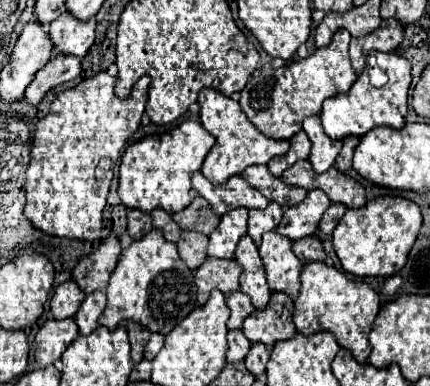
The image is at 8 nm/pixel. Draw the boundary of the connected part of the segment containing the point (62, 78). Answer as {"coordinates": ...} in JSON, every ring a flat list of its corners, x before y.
{"coordinates":[[57,55,51,59,51,63,47,63,47,67,43,67,43,71,39,71,39,75,35,75,33,83,25,91,23,101,29,107,37,107,53,87,75,79,79,73,81,73,81,61,77,57]]}

